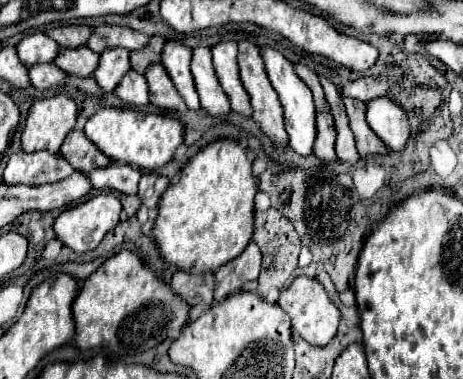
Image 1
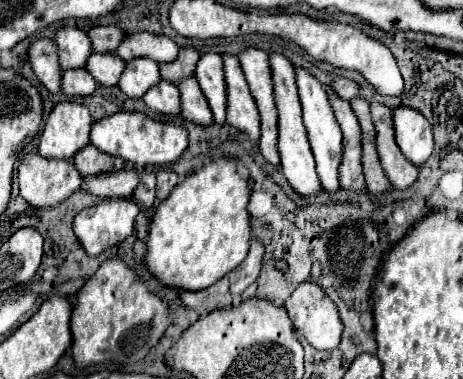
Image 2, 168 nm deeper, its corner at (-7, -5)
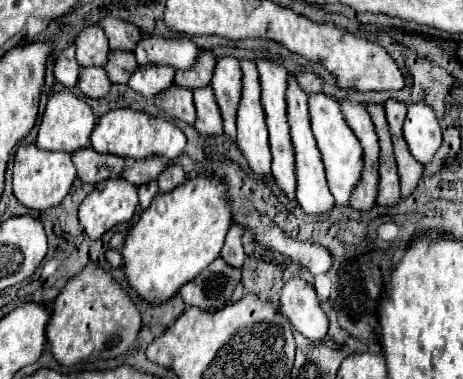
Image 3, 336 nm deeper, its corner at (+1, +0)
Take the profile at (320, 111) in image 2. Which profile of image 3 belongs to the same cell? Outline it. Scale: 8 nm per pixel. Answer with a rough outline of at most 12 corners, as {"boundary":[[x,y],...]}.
{"boundary":[[308,97],[338,207],[350,205],[364,167],[362,145],[338,101]]}

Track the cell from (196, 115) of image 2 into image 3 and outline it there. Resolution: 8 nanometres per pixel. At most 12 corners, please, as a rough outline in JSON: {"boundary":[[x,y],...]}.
{"boundary":[[212,87],[196,89],[196,129],[224,135],[220,107]]}

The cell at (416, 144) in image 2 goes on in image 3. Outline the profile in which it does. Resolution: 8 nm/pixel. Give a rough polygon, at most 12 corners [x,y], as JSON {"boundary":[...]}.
{"boundary":[[410,103],[404,139],[420,163],[442,145],[442,127],[426,103]]}

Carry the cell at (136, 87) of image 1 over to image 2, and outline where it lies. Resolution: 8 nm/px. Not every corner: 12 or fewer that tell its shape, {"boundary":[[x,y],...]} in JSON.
{"boundary":[[166,80],[152,86],[142,100],[150,110],[176,116],[180,92]]}

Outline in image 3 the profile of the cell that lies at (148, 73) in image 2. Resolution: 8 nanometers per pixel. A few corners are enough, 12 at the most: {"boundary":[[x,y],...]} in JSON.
{"boundary":[[138,67],[128,87],[156,97],[174,85],[174,67]]}

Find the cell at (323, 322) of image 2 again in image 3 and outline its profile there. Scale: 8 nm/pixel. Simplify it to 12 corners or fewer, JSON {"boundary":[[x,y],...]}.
{"boundary":[[290,279],[280,313],[312,341],[328,331],[314,285]]}

